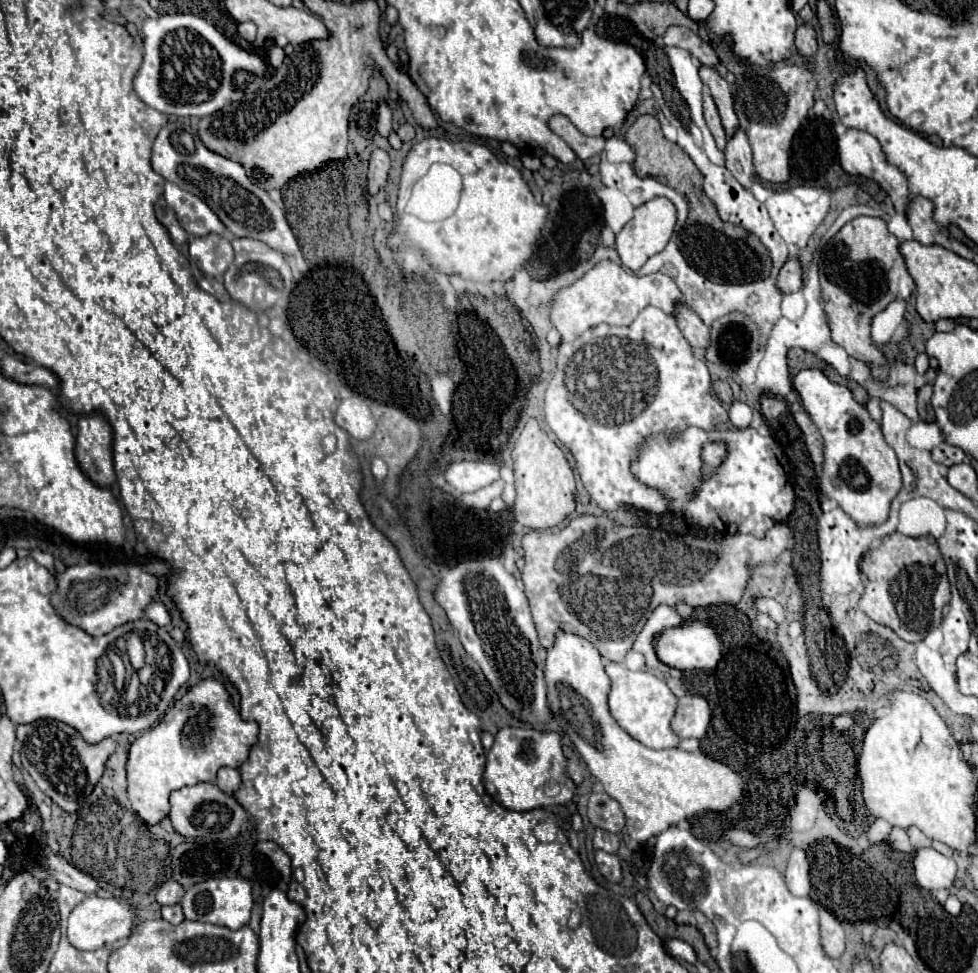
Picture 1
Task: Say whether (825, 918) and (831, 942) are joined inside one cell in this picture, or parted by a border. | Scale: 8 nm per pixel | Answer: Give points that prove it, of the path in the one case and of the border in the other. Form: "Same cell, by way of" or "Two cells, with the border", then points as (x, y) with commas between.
Same cell, by way of (824, 930)

